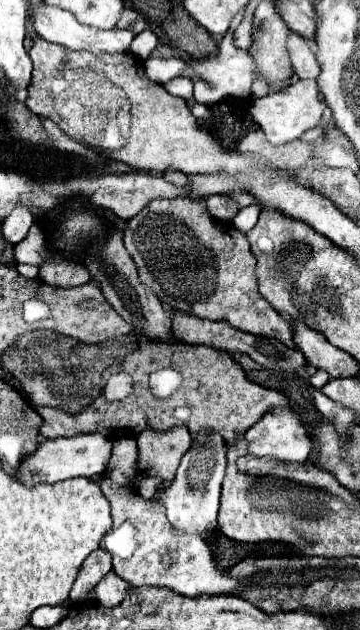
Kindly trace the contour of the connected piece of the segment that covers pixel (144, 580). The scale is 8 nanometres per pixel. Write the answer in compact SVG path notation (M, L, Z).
M93 476L111 502L113 528L103 538L103 548L113 558L113 572L133 586L165 586L183 596L221 596L235 594L243 588L237 578L221 572L207 542L201 536L185 538L177 534L165 516L165 506L143 500L131 486L121 488L107 476Z

